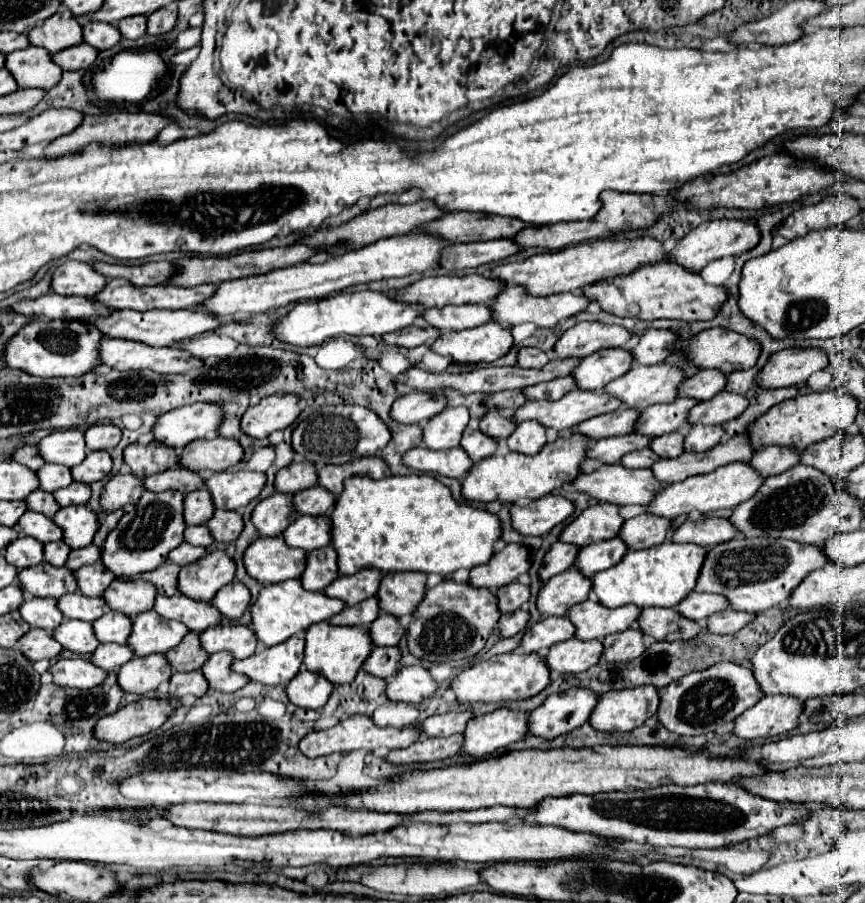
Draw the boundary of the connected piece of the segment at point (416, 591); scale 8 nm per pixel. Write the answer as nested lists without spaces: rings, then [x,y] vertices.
[[[388,572],[378,590],[380,610],[394,616],[414,614],[424,598],[426,580],[422,572]]]

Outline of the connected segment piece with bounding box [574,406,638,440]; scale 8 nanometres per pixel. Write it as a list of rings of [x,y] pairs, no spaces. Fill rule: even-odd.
[[[620,406],[614,412],[600,414],[600,416],[594,416],[590,420],[578,424],[578,428],[574,428],[574,430],[584,436],[590,436],[592,440],[600,440],[600,438],[634,432],[634,420],[638,420],[638,410]]]

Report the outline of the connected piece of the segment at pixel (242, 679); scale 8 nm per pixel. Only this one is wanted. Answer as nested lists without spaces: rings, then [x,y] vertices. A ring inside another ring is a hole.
[[[216,652],[208,658],[208,662],[202,666],[202,672],[210,688],[220,692],[236,692],[248,684],[246,676],[230,668],[232,662],[234,662],[234,656],[230,656],[230,652]]]

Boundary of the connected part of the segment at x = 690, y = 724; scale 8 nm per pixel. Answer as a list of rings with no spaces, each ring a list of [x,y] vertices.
[[[718,662],[706,670],[690,672],[682,680],[660,690],[660,708],[658,720],[670,732],[680,736],[696,736],[714,732],[720,726],[734,722],[744,710],[756,704],[766,694],[762,692],[754,670],[734,662]]]

